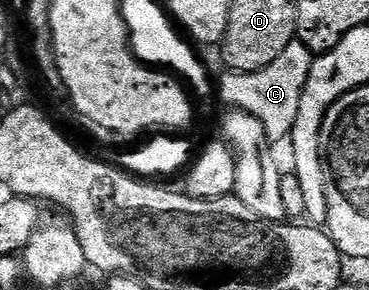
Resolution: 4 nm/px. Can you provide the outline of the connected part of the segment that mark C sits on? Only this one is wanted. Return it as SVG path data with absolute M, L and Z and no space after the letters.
M295 39L291 45L284 47L284 55L268 67L251 73L236 73L226 71L220 85L220 97L230 104L234 111L251 113L260 123L264 123L264 131L269 142L282 142L287 140L296 123L296 111L300 111L300 95L304 91L304 83L308 83L310 68L314 62L315 54L311 53L308 46Z

